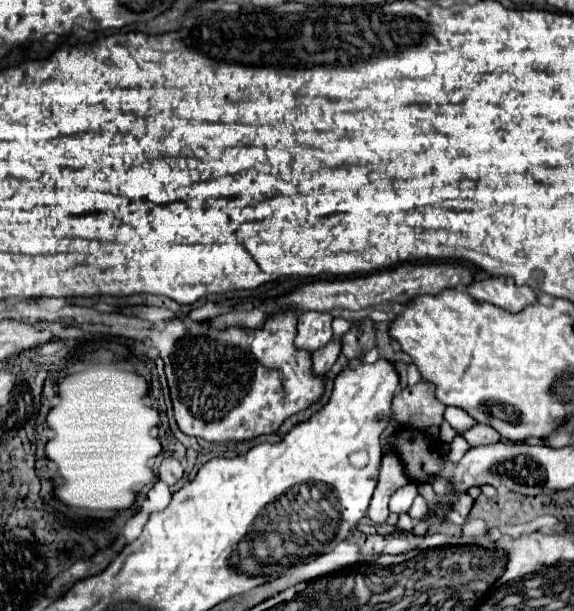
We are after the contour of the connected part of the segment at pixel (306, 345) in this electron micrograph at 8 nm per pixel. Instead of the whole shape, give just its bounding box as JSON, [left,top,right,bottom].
[295,311,333,353]

